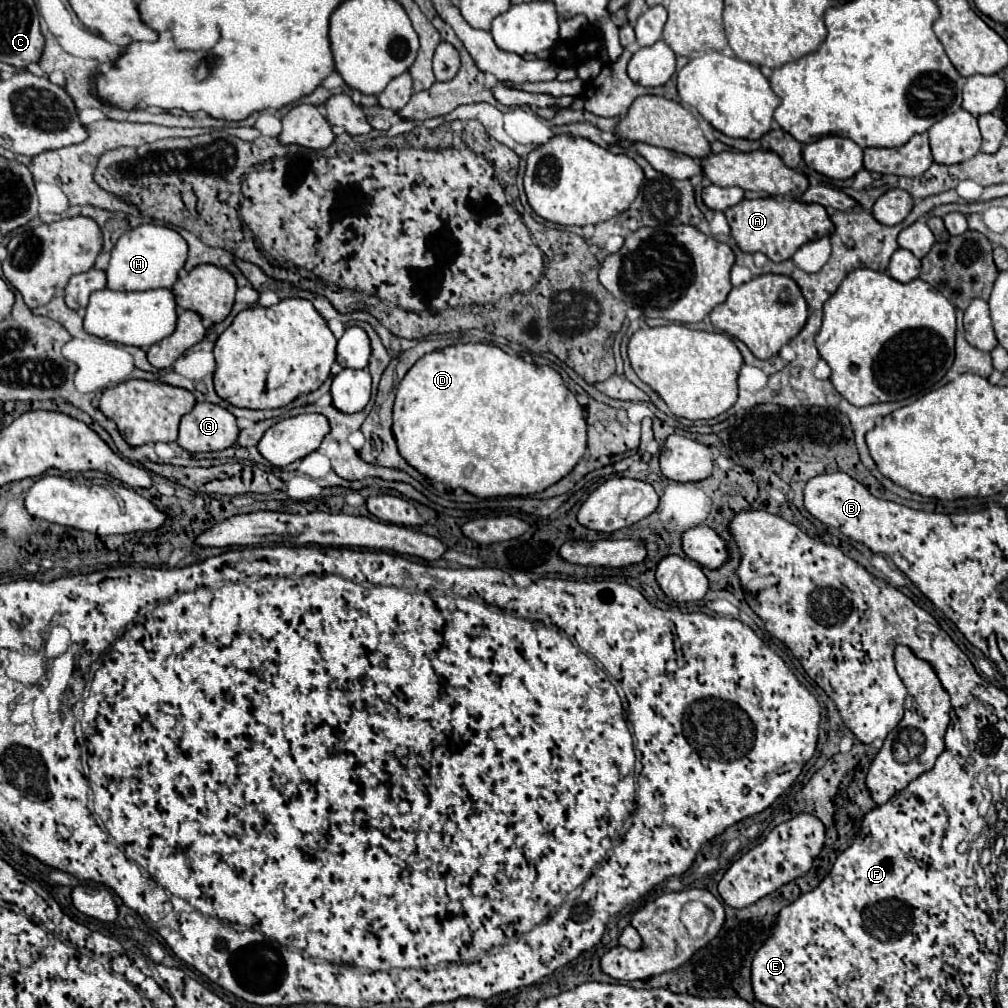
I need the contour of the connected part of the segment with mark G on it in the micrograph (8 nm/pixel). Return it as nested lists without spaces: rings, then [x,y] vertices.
[[[197,403],[181,419],[177,443],[191,453],[221,451],[231,447],[237,435],[235,417],[229,411],[213,403]]]

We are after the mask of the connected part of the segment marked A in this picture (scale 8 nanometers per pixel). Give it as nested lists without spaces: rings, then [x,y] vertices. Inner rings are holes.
[[[743,199],[729,207],[725,217],[731,227],[731,237],[745,253],[765,253],[771,261],[785,261],[805,243],[827,237],[833,233],[833,223],[821,205],[809,205],[801,201],[775,201],[775,199]]]

